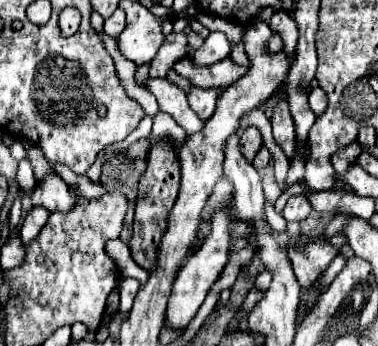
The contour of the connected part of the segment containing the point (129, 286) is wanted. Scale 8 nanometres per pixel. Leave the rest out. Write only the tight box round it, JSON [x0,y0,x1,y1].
[108,278,140,320]

